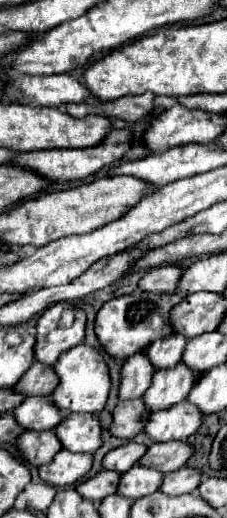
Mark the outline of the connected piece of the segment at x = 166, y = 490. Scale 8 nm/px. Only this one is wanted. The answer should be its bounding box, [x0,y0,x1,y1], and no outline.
[159,466,201,496]

